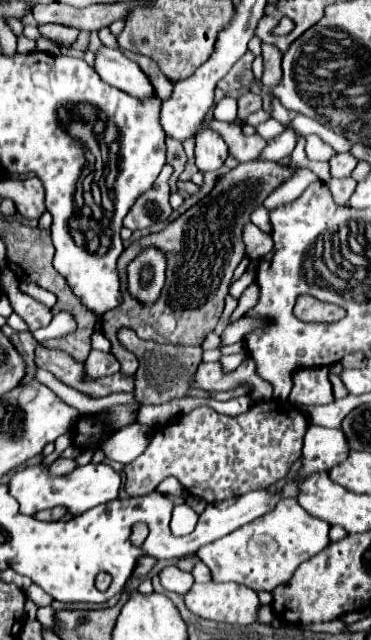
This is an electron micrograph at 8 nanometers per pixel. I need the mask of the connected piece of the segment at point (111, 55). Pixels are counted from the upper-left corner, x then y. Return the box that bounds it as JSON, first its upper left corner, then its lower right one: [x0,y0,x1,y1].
[96,46,156,100]

